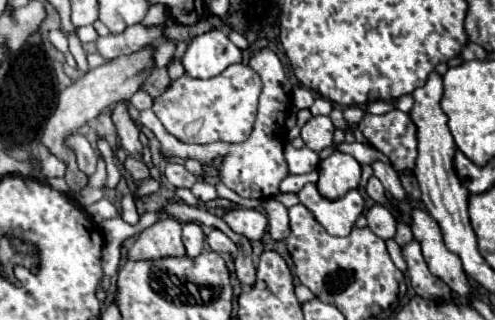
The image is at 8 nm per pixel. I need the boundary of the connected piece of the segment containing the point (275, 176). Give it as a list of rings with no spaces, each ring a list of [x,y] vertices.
[[[263,47],[257,53],[253,53],[249,59],[249,67],[259,73],[259,77],[263,81],[263,91],[259,95],[259,113],[257,113],[255,127],[245,141],[233,143],[233,145],[223,143],[223,141],[215,141],[209,145],[185,145],[185,141],[177,141],[177,137],[173,137],[171,133],[165,133],[165,127],[161,125],[161,121],[157,121],[157,117],[153,115],[151,109],[141,111],[141,123],[147,125],[149,129],[157,129],[157,139],[161,141],[161,151],[165,157],[197,159],[199,163],[207,163],[215,157],[221,157],[223,159],[221,181],[231,191],[235,191],[239,197],[245,197],[245,199],[249,199],[249,197],[271,199],[273,195],[279,193],[279,183],[289,175],[283,151],[285,151],[285,141],[287,141],[285,119],[291,111],[293,85],[287,79],[279,57],[269,47]]]

